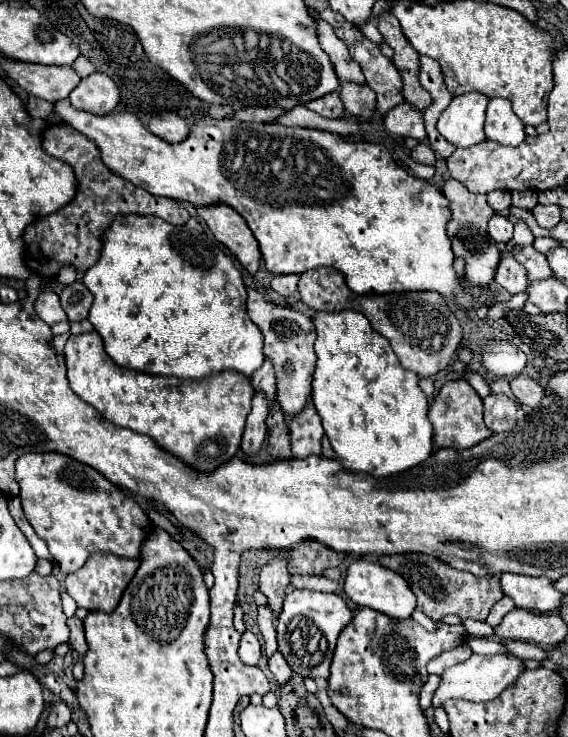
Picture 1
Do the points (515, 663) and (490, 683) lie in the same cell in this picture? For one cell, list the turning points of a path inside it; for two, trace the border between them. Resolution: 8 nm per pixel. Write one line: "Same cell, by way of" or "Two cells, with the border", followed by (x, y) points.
Same cell, by way of (498, 670)

